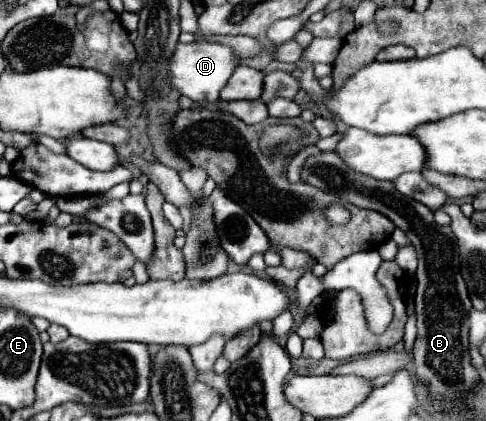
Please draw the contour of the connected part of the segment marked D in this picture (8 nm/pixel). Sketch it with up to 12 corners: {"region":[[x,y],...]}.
{"region":[[179,43],[171,85],[215,103],[241,57],[221,43]]}

